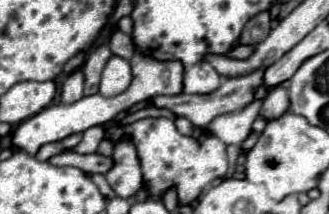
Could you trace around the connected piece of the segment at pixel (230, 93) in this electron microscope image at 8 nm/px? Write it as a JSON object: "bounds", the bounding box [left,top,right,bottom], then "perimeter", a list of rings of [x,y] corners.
{"bounds":[148,71,262,127],"perimeter":[[[262,71],[250,73],[250,77],[238,77],[238,81],[228,81],[228,83],[224,81],[216,91],[212,91],[208,95],[188,95],[188,93],[162,95],[162,97],[148,99],[148,103],[152,107],[158,107],[158,109],[168,109],[176,117],[186,117],[196,127],[208,127],[216,117],[238,111],[238,109],[244,109],[246,105],[250,105],[250,89],[254,89],[254,85],[258,85],[258,81],[262,81]]]}

